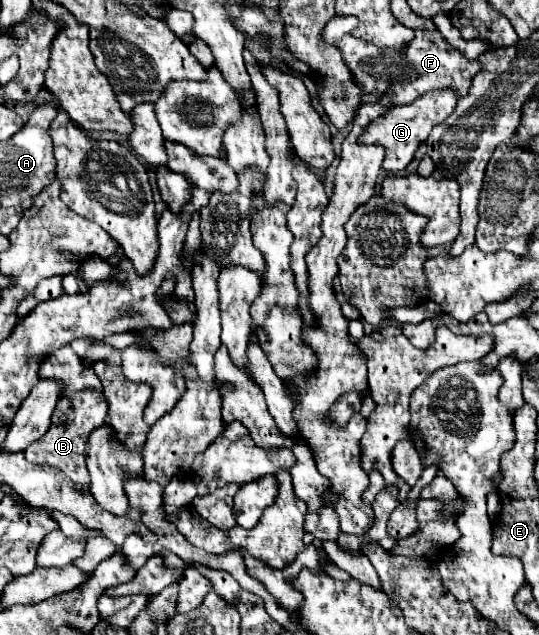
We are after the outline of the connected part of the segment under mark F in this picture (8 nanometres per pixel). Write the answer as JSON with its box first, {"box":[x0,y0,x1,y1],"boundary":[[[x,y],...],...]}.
{"box":[323,17,481,105],"boundary":[[[333,17],[325,25],[323,39],[343,51],[345,63],[349,65],[353,75],[357,75],[357,81],[361,83],[361,87],[365,87],[367,91],[373,91],[373,95],[369,95],[369,99],[365,99],[365,103],[369,103],[369,101],[373,103],[375,99],[381,99],[381,91],[385,91],[385,87],[389,87],[389,83],[397,83],[397,103],[393,103],[393,105],[411,103],[411,99],[417,99],[423,93],[429,93],[433,89],[443,89],[443,87],[451,87],[459,95],[465,95],[465,91],[469,91],[473,75],[481,69],[477,61],[463,59],[459,55],[459,51],[455,51],[443,39],[443,35],[439,31],[435,31],[435,33],[415,31],[415,39],[413,39],[413,43],[409,43],[407,55],[399,57],[389,51],[377,51],[377,47],[349,35],[349,31],[355,25],[357,25],[357,19],[353,19],[353,17]]]}

